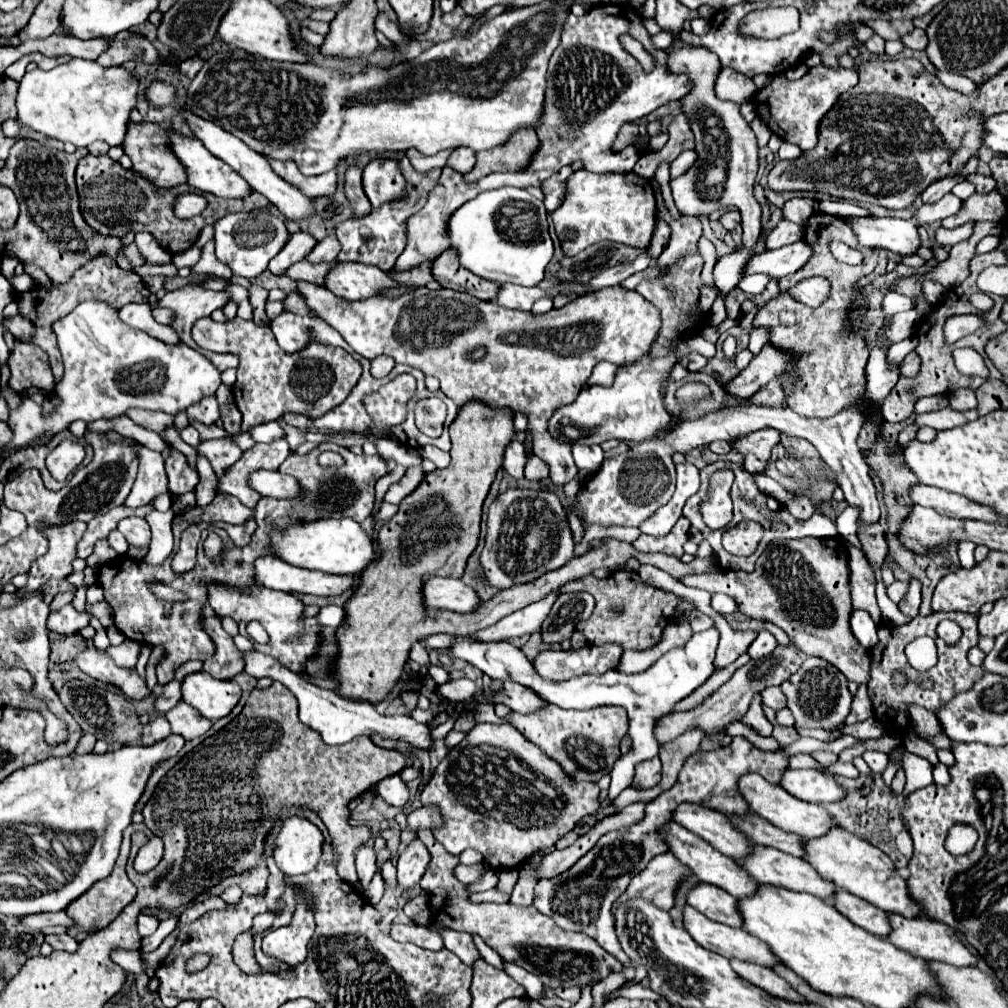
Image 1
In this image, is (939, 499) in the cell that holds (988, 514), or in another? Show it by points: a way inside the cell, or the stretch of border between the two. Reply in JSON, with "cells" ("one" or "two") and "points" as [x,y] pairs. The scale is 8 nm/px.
{"cells":"one","points":[[964,510]]}

